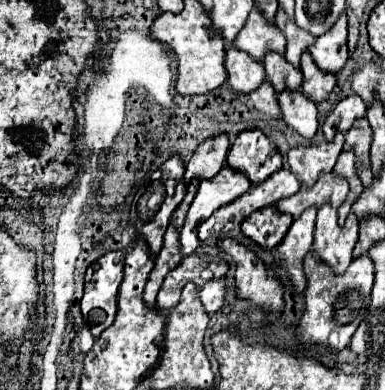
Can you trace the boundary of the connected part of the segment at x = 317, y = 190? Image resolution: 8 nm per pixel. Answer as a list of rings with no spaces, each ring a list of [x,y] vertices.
[[[322,174],[318,182],[310,188],[302,186],[296,194],[282,198],[276,202],[276,208],[280,212],[288,212],[294,218],[298,218],[306,208],[310,206],[322,206],[324,202],[330,202],[334,208],[338,208],[348,194],[348,182],[338,174]]]

